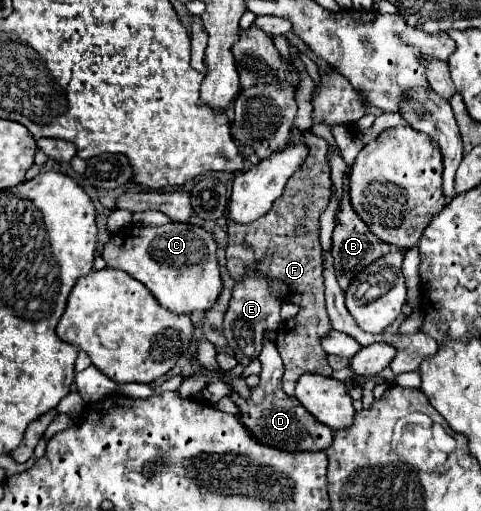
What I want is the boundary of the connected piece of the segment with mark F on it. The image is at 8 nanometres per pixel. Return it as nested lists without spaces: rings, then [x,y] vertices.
[[[311,131],[303,133],[303,143],[309,155],[301,167],[289,177],[283,195],[273,203],[271,211],[253,223],[241,225],[229,221],[229,245],[227,245],[227,269],[237,281],[245,275],[245,269],[257,269],[271,279],[271,289],[283,301],[295,301],[301,305],[297,317],[283,321],[277,329],[275,345],[285,365],[283,391],[293,397],[297,379],[305,373],[317,373],[331,377],[333,369],[327,363],[325,351],[319,347],[319,339],[329,333],[329,317],[323,297],[323,265],[319,245],[319,217],[331,197],[331,171],[327,163],[327,141]]]

